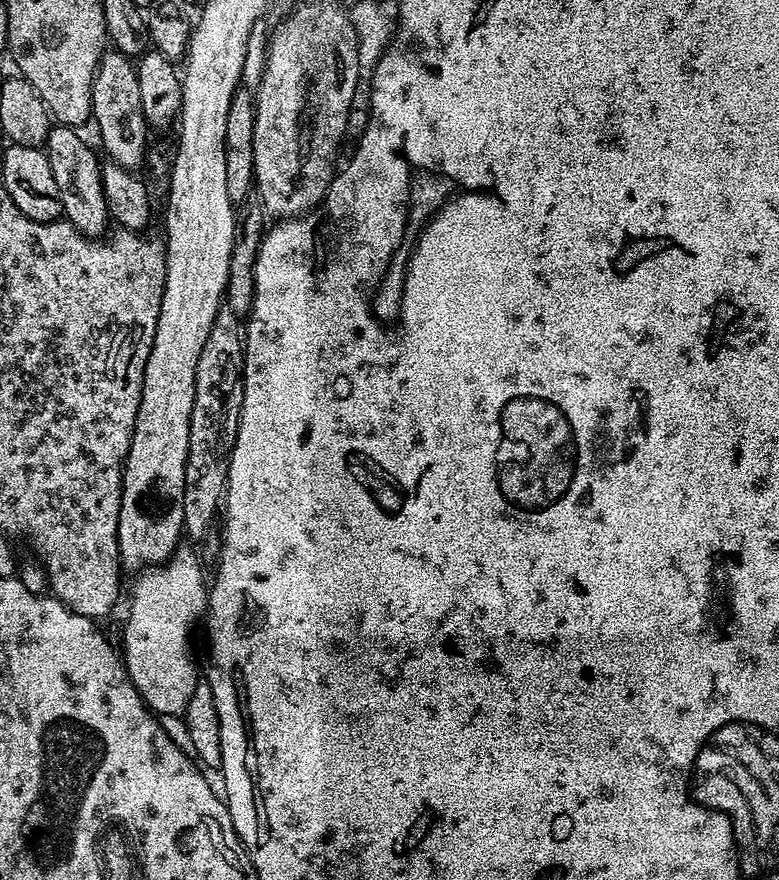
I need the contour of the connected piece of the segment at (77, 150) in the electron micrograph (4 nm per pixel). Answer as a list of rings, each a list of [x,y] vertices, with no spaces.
[[[57,123],[49,127],[46,151],[50,170],[54,173],[54,183],[58,185],[63,219],[69,220],[84,235],[96,238],[110,223],[104,186],[100,182],[102,164],[96,161],[91,146],[76,132],[79,131],[67,124]]]

